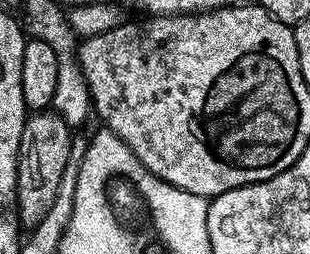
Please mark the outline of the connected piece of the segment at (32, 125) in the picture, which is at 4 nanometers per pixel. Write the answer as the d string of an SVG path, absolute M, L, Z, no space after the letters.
M45 110L29 115L24 122L20 139L20 157L16 160L16 215L25 229L31 230L46 218L50 206L54 206L58 194L58 182L62 182L62 170L70 158L73 129L53 110Z

